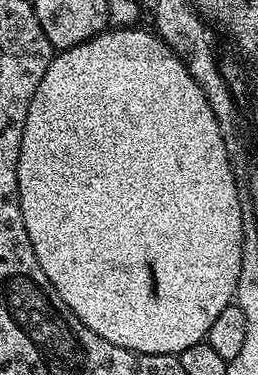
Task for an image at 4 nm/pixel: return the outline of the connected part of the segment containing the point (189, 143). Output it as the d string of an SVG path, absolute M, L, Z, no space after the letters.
M111 27L85 43L75 45L72 49L56 52L52 56L49 67L45 71L45 79L41 79L41 83L29 103L29 111L25 119L25 131L21 139L21 151L19 152L17 183L19 184L21 215L25 219L25 231L29 231L29 243L33 243L37 263L41 263L41 271L45 271L45 275L49 275L49 283L53 283L57 295L61 295L61 299L73 311L73 315L77 315L77 319L81 319L81 323L85 323L85 327L89 327L89 331L101 335L101 339L109 339L109 343L113 343L117 347L132 349L134 353L170 353L177 355L181 351L185 351L185 347L193 347L193 343L204 340L209 327L213 327L213 319L217 319L217 315L221 315L221 311L225 311L225 307L232 304L237 287L237 275L241 275L241 208L237 201L241 185L240 182L235 180L233 169L229 163L229 155L226 153L225 139L222 137L221 127L218 126L218 121L214 118L213 110L209 107L205 92L194 81L186 69L185 63L177 54L150 28L148 30L143 28Z

